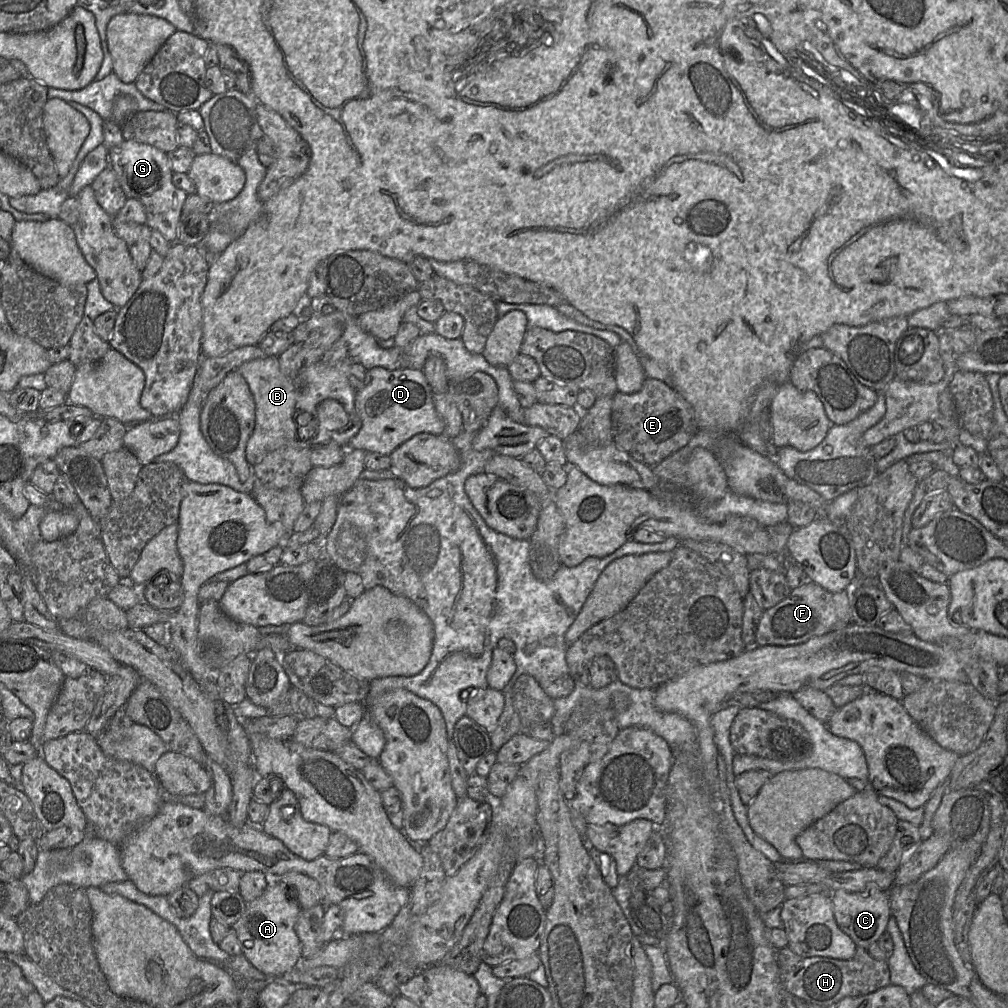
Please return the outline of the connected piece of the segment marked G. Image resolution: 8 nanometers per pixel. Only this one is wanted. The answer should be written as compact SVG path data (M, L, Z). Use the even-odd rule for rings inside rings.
M124 140L108 151L108 160L127 199L136 199L143 204L146 225L159 231L170 243L177 242L177 227L188 194L174 186L174 173L167 153L148 144Z

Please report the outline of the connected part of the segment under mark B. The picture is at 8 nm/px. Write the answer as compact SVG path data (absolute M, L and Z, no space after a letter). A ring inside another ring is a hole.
M266 356L242 364L237 370L247 381L255 400L255 427L245 449L248 463L251 466L258 464L269 452L295 439L307 442L303 425L308 423L308 414L316 415L317 405L329 398L338 400L353 420L350 418L351 428L342 432L334 432L329 438L330 442L323 443L323 445L336 444L346 447L361 428L361 420L354 406L356 389L349 381L352 364L353 362L348 358L333 365L319 361L309 366L302 366L294 376L282 373L278 356ZM296 423L302 424L297 430Z

